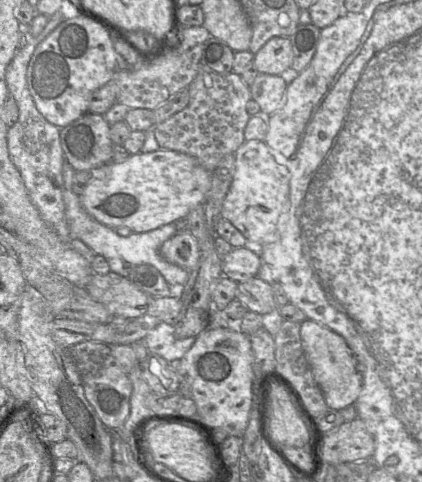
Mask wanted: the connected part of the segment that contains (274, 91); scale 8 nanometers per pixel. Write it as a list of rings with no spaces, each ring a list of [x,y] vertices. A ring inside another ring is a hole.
[[[292,72],[279,76],[258,74],[250,86],[250,92],[251,98],[259,104],[263,115],[270,116],[277,111],[284,101],[288,85],[298,75]]]

